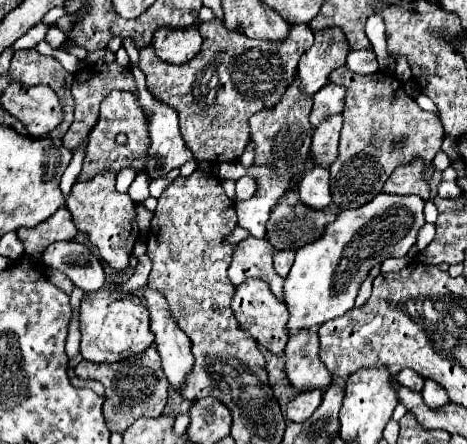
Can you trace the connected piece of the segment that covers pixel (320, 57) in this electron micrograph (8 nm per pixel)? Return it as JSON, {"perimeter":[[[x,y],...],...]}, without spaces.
{"perimeter":[[[339,29],[317,31],[315,43],[299,59],[297,75],[301,93],[305,97],[313,97],[327,83],[327,75],[335,67],[343,65],[347,53],[349,53],[347,39]]]}

